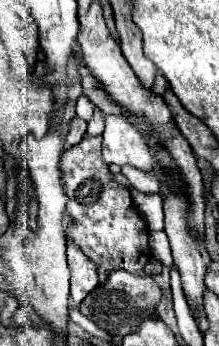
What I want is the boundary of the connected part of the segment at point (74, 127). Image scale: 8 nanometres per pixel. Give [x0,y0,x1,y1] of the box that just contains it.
[66,116,86,148]

